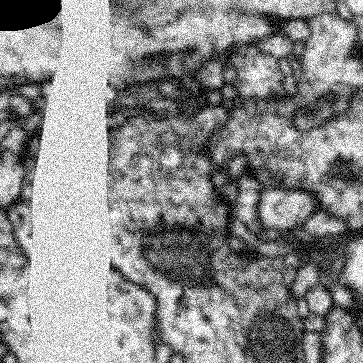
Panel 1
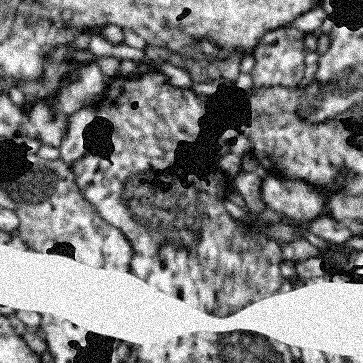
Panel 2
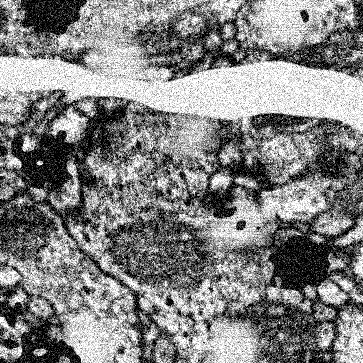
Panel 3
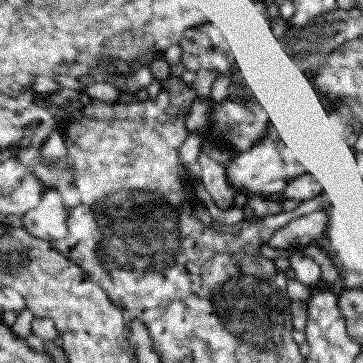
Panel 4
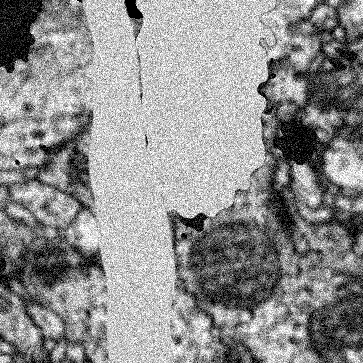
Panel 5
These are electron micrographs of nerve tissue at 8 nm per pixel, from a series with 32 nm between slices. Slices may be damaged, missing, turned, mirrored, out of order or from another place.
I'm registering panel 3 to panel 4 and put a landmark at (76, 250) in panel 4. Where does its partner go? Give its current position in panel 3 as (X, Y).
(89, 239)

